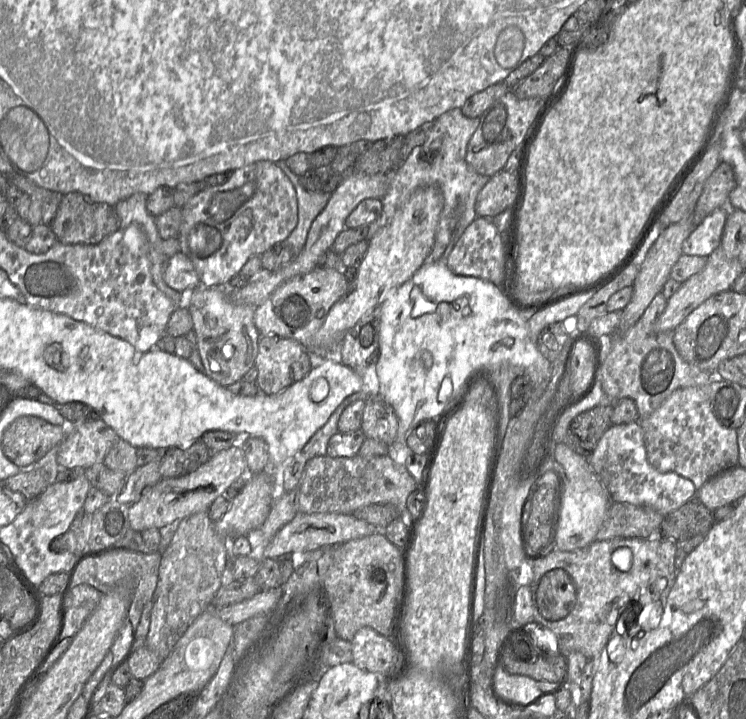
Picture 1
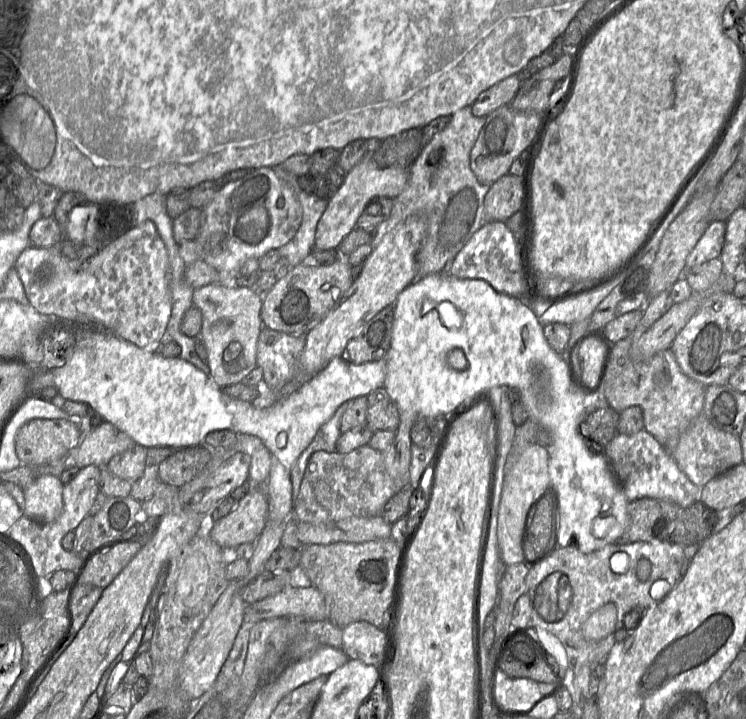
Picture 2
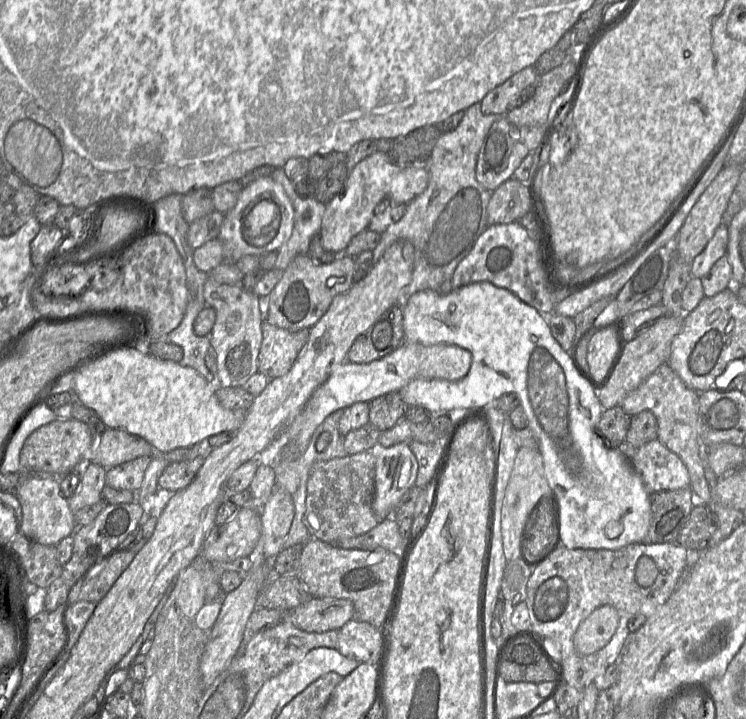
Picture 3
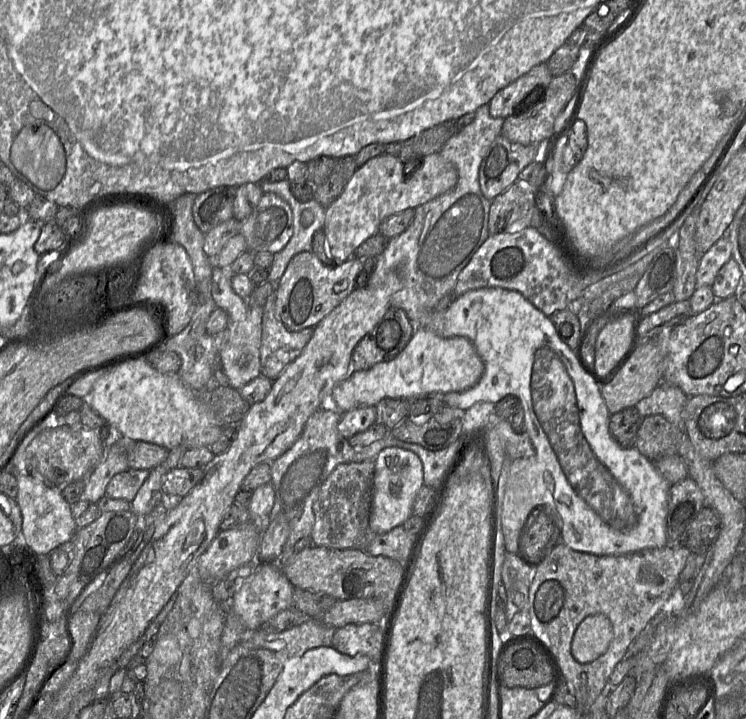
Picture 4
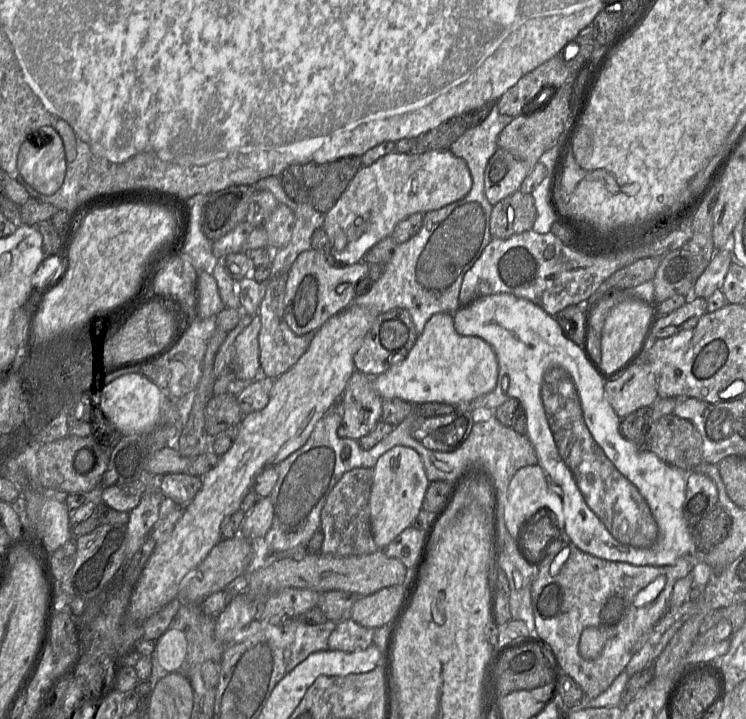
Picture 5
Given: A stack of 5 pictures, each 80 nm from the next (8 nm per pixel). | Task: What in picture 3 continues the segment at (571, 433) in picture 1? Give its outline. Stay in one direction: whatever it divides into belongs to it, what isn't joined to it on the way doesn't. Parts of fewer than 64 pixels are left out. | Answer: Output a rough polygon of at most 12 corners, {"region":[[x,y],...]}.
{"region":[[604,409],[596,432],[609,447],[626,441],[631,417]]}

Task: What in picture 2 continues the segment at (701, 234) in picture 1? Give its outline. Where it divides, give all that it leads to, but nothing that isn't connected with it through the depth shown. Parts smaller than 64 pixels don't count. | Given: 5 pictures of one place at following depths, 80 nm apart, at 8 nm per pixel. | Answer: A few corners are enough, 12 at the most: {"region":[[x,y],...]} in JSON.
{"region":[[711,221],[687,257],[686,268],[719,258],[725,221]]}

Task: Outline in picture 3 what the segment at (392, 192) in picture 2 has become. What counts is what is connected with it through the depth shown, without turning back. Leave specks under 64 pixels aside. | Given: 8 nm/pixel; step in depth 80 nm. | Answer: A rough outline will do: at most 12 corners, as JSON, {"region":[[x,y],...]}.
{"region":[[380,151],[350,171],[326,205],[323,248],[344,254],[384,200],[408,204],[426,162],[400,166]]}

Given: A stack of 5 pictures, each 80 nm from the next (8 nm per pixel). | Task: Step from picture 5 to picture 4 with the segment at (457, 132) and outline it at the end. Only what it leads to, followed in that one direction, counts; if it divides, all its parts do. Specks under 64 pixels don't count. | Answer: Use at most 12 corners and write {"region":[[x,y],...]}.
{"region":[[456,120],[403,141],[404,163],[439,153],[458,131]]}

